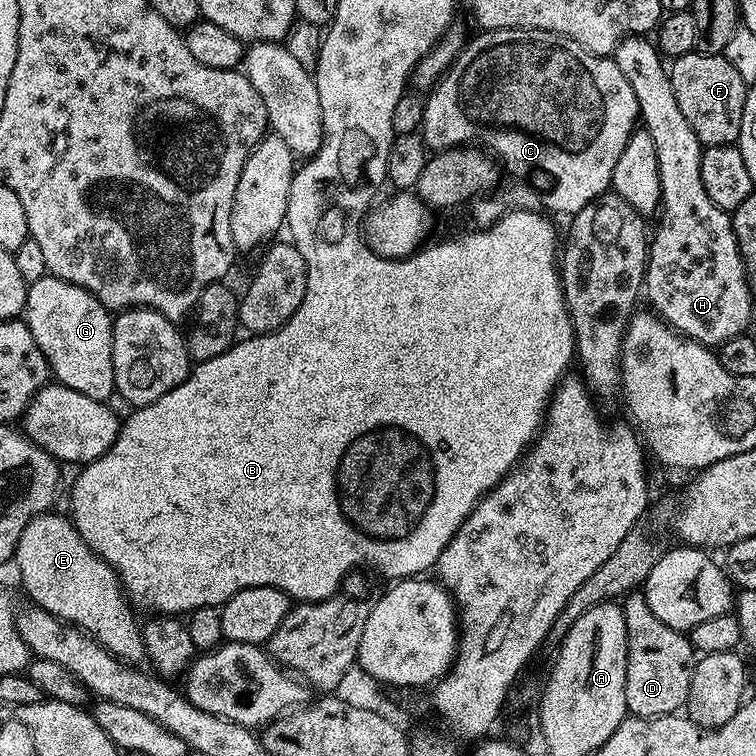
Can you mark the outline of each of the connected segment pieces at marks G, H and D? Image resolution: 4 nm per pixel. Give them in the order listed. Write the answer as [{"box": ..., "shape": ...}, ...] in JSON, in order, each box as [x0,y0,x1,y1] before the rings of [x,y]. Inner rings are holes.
[{"box":[22,276,116,402],"shape":[[[43,276],[38,282],[28,285],[28,297],[22,317],[28,325],[30,334],[34,334],[34,342],[42,350],[51,375],[70,390],[78,390],[78,394],[86,394],[86,398],[94,398],[105,402],[111,401],[116,392],[114,382],[114,358],[112,357],[112,321],[113,313],[94,298],[82,286],[74,286],[57,276]]]},{"box":[614,36,754,346],"shape":[[[626,36],[616,47],[614,59],[626,82],[630,82],[634,98],[638,98],[643,131],[654,138],[654,150],[658,150],[660,207],[655,221],[656,233],[653,231],[650,236],[648,267],[644,269],[646,300],[648,296],[652,303],[649,304],[651,311],[681,336],[689,336],[705,346],[719,346],[730,338],[745,335],[747,328],[744,327],[752,320],[754,292],[748,286],[748,275],[738,250],[732,217],[710,202],[710,194],[706,194],[706,186],[702,186],[702,145],[674,99],[674,86],[670,86],[669,69],[663,64],[665,61],[659,47],[644,36]]]},{"box":[623,591,694,716],"shape":[[[643,591],[623,597],[628,657],[626,658],[626,706],[633,716],[670,716],[688,703],[694,653],[685,633],[674,630],[654,615]]]}]

